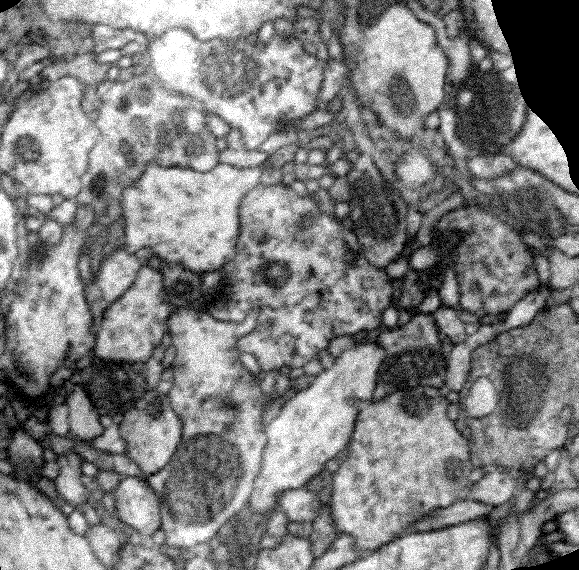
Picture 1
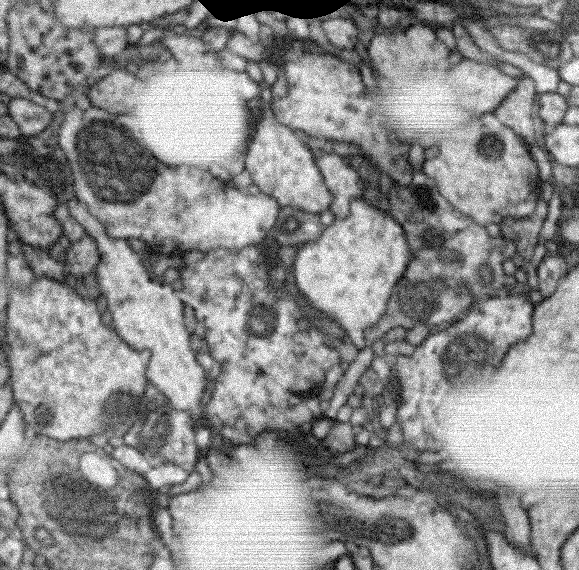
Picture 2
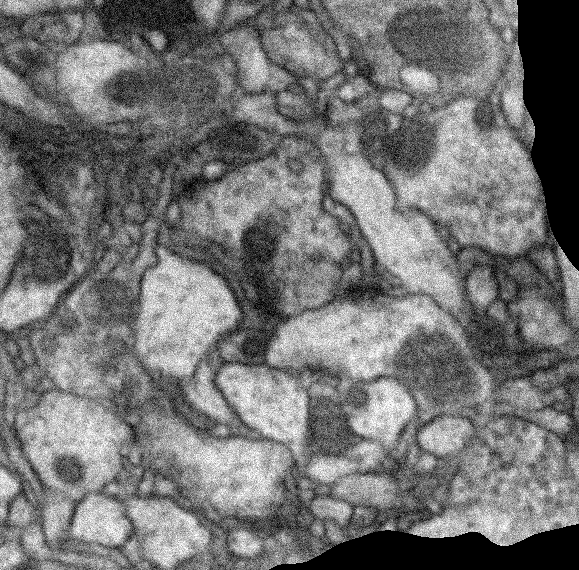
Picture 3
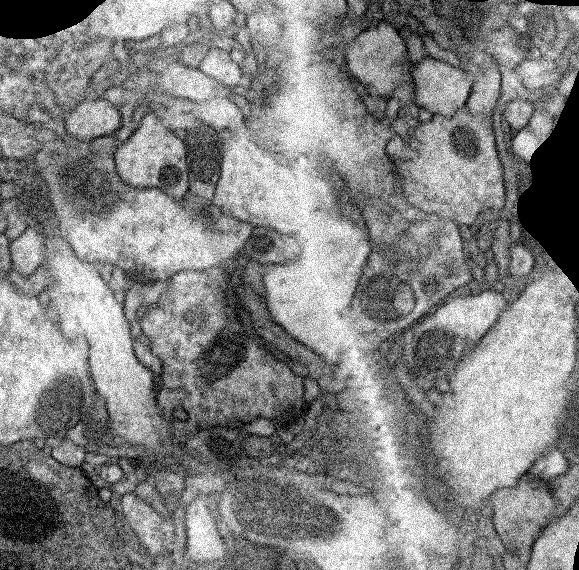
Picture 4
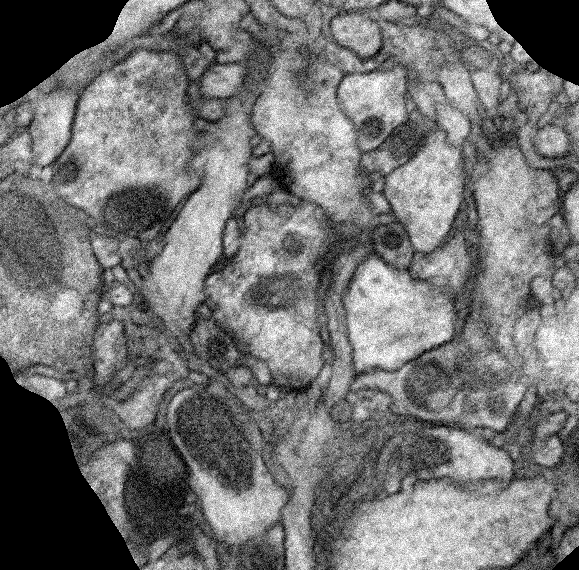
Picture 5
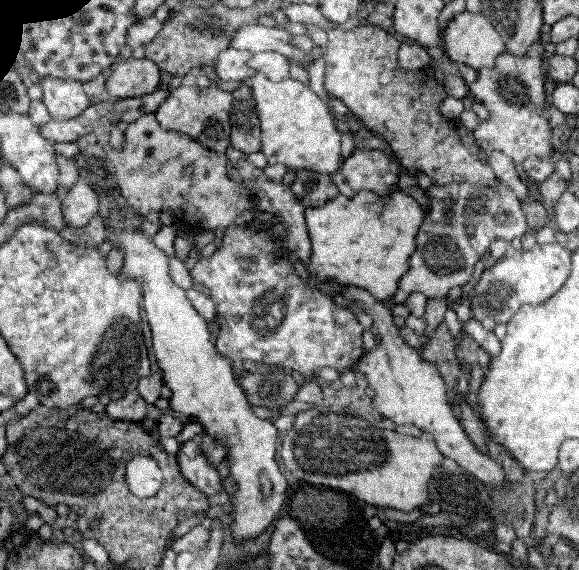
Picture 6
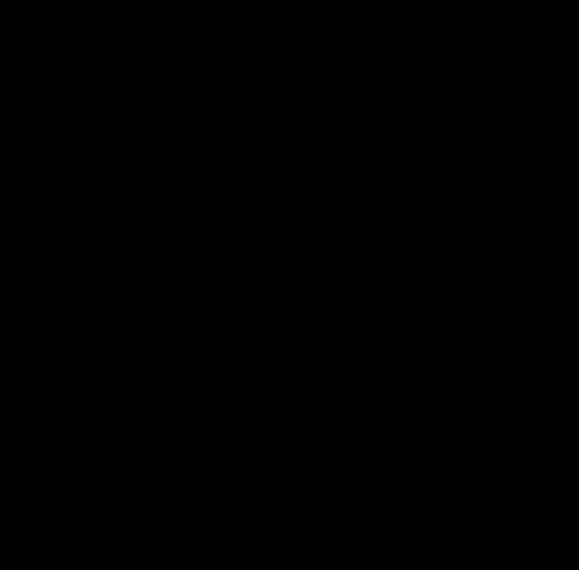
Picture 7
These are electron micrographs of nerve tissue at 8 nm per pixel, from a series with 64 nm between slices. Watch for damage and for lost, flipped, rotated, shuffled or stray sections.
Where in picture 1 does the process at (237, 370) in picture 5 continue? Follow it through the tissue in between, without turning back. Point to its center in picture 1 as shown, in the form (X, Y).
(340, 191)

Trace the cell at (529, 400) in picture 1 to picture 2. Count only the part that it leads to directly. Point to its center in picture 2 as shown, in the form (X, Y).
(100, 534)

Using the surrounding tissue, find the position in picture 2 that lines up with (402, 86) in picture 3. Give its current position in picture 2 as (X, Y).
(116, 468)

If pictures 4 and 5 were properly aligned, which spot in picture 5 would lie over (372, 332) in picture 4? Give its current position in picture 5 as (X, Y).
(396, 401)

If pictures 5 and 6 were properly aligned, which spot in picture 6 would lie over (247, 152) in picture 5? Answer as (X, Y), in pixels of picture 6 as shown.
(148, 237)

